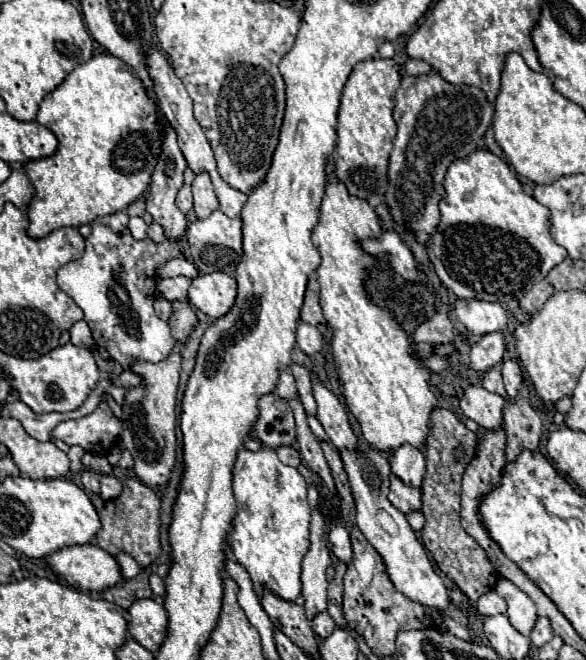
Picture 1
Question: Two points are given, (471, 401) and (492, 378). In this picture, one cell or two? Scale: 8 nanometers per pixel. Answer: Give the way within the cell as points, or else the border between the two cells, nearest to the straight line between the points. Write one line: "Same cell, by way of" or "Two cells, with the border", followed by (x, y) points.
Two cells, with the border (479, 383), (483, 385), (483, 387), (486, 390), (488, 390), (488, 392), (499, 394), (500, 396), (502, 396), (502, 398), (506, 399)

